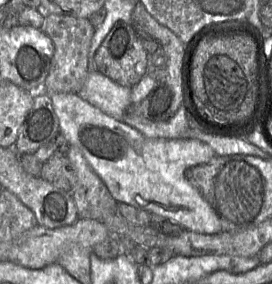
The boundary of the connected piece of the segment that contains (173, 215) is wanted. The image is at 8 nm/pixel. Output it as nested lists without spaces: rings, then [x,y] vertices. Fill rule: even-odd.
[[[77,93],[48,95],[58,119],[59,132],[71,146],[81,150],[118,203],[163,216],[187,231],[210,235],[222,231],[217,214],[186,177],[189,168],[206,164],[216,156],[208,144],[194,138],[148,138],[103,113]]]

